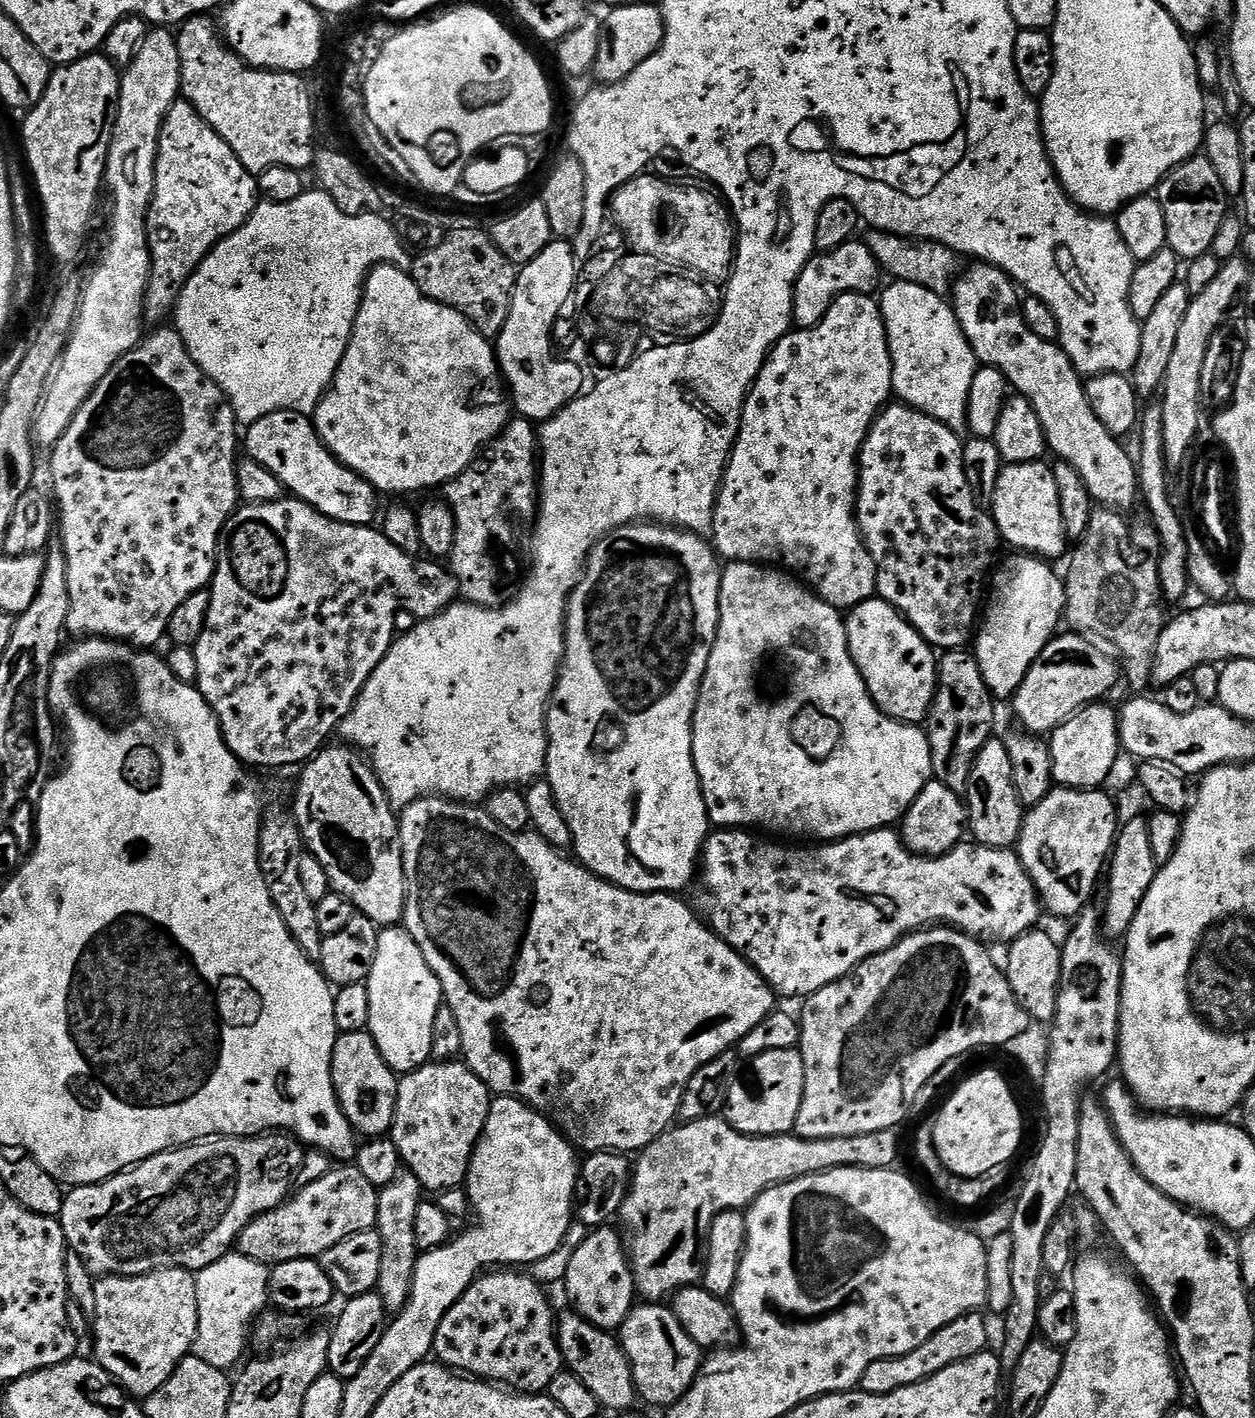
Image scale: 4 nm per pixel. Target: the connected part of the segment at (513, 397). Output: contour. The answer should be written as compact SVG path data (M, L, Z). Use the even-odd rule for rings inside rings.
M559 238L553 239L538 258L523 265L516 274L510 314L494 340L496 361L500 363L511 403L521 417L533 422L548 420L586 388L583 370L574 361L559 360L552 353L552 327L576 288L576 267L573 245Z

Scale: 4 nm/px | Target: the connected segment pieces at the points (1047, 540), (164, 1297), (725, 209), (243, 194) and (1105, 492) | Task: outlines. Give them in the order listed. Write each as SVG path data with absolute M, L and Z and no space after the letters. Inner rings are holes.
M1035 460L1025 464L1004 464L998 474L998 486L994 490L990 511L996 522L996 529L1000 531L1001 541L1007 547L1009 544L1017 553L1056 562L1064 551L1064 555L1069 551L1066 522L1062 522L1062 502L1058 502L1058 482L1054 482L1054 474L1047 463Z
M163 1268L157 1272L147 1272L141 1276L101 1276L94 1286L94 1298L96 1299L96 1314L94 1317L94 1336L96 1332L96 1353L94 1359L107 1370L115 1383L119 1384L129 1396L133 1398L147 1398L174 1374L174 1370L192 1351L192 1343L196 1340L198 1330L198 1298L196 1297L196 1278L186 1268Z
M641 174L616 189L610 201L610 216L624 231L631 251L671 252L687 265L695 265L707 276L732 278L738 229L734 206L716 190L703 192L688 184L675 184L660 176Z
M177 98L170 106L170 110L166 114L166 118L162 122L162 130L160 131L160 141L158 142L158 150L156 151L156 177L154 178L154 194L152 195L152 208L148 212L148 241L150 242L150 250L152 251L152 269L150 270L150 278L148 279L148 289L144 295L144 318L145 321L160 320L156 322L164 322L169 319L170 313L175 309L178 298L182 294L182 290L186 286L186 282L196 273L196 267L208 257L209 252L218 242L222 242L230 234L234 234L245 224L250 218L250 214L256 208L258 203L258 180L253 173L246 170L246 166L242 166L242 162L238 162L238 154L234 154L234 150L230 150L230 146L226 146L226 142L216 133L210 125L201 118L198 110L194 110L194 106L188 100Z
M972 262L957 275L950 293L950 303L974 350L977 361L989 368L1002 370L1009 385L1027 398L1042 422L1048 448L1057 461L1074 466L1086 482L1097 505L1128 510L1138 500L1136 465L1121 441L1098 422L1084 393L1085 381L1059 343L1043 340L1024 324L1020 313L1021 293L1012 277L993 264Z

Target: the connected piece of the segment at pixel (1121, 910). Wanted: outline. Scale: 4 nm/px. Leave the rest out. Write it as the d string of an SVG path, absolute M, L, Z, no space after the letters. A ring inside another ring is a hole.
M1142 815L1136 816L1119 825L1116 834L1116 843L1112 846L1110 863L1106 868L1106 880L1108 876L1108 889L1104 892L1104 908L1102 907L1102 931L1105 937L1119 937L1127 933L1132 925L1134 914L1138 912L1138 906L1142 898L1146 896L1146 890L1150 888L1150 882L1156 877L1158 862L1154 858L1154 850L1150 850L1150 834L1148 833L1148 821Z

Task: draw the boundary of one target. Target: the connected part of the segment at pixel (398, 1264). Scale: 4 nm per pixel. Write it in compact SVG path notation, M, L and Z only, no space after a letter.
M400 1170L388 1185L379 1189L378 1218L375 1232L382 1242L382 1258L378 1262L378 1282L376 1293L388 1307L389 1313L401 1312L410 1298L410 1290L414 1282L416 1261L422 1255L422 1249L414 1238L414 1218L418 1218L418 1206L422 1202L422 1189L418 1178L407 1170Z

